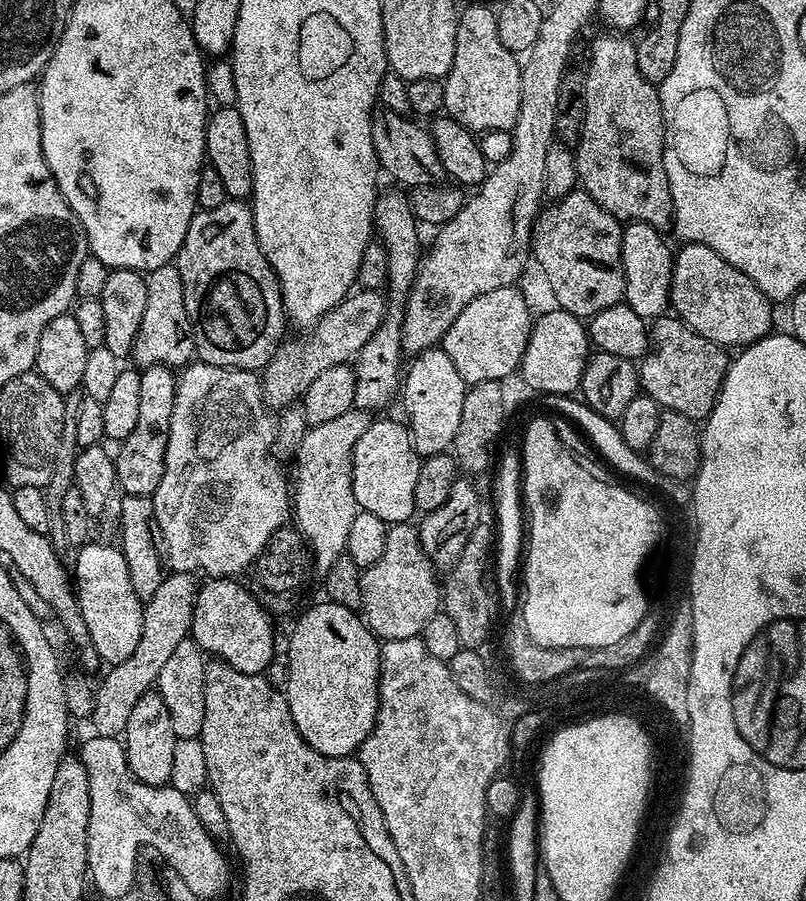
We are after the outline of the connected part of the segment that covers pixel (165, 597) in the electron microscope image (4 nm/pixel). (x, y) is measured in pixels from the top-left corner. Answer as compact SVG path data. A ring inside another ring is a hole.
M172 572L165 575L154 596L145 601L142 633L137 646L129 658L106 670L108 672L102 684L98 686L98 697L95 697L94 711L90 717L97 735L119 737L136 702L159 681L161 669L166 666L167 659L179 642L187 639L191 633L197 590L197 579L191 573Z

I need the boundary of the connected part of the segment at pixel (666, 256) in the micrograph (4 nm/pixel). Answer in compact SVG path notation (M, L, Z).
M628 222L623 225L622 234L622 266L624 267L624 299L623 303L634 310L646 322L651 322L658 316L663 316L669 311L670 286L672 285L672 262L674 259L673 249L668 249L668 244L663 240L661 229L652 224L637 224Z

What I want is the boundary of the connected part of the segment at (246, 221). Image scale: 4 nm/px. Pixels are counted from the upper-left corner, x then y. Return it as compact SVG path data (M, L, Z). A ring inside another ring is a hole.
M228 199L222 202L222 206L197 211L174 263L178 274L182 274L186 314L192 323L190 334L196 343L195 355L203 363L223 368L240 368L243 372L264 369L285 335L286 317L280 283L258 246L258 234L254 234L251 207L247 203Z

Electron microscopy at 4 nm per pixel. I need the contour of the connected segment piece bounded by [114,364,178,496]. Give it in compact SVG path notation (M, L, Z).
M155 364L140 372L142 390L140 392L138 423L130 438L119 445L120 453L115 453L116 483L125 496L152 496L158 490L158 482L164 473L164 455L168 441L170 414L174 410L177 373L164 364Z

